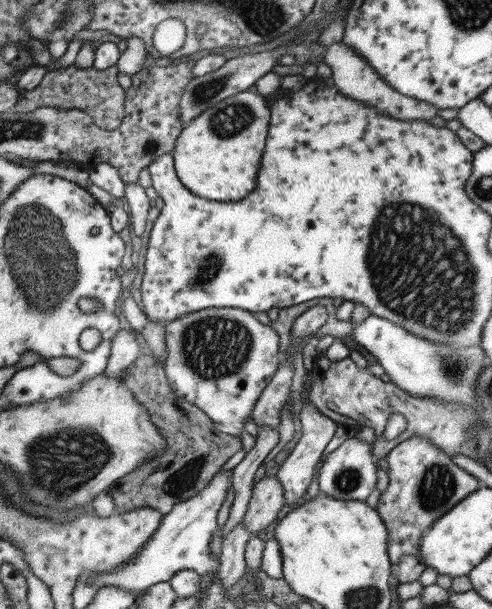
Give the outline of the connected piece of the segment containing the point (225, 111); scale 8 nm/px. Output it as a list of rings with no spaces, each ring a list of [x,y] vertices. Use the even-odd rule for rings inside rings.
[[[240,91],[216,102],[177,136],[171,151],[177,178],[193,195],[209,201],[243,199],[255,187],[269,119],[269,102],[257,93]],[[243,137],[249,137],[249,145],[239,145],[237,153],[237,141],[243,141]]]

